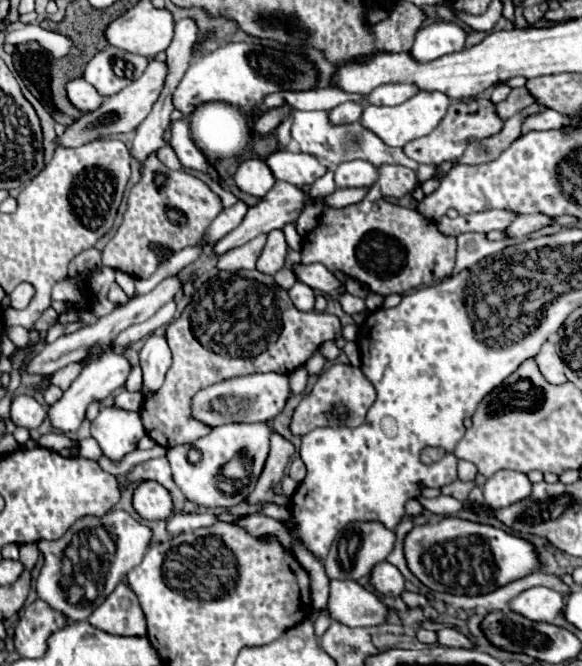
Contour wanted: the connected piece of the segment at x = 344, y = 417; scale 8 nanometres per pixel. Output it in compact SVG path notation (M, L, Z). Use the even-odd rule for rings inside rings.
M335 364L319 374L313 390L303 396L299 406L291 418L291 432L295 436L305 436L315 428L341 428L341 426L361 426L365 422L365 414L375 402L377 392L375 386L365 378L361 368L351 364Z

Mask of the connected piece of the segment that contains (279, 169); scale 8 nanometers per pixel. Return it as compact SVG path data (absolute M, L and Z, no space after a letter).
M277 150L277 152L269 154L265 158L265 162L277 180L283 180L283 182L289 182L295 186L313 184L327 170L311 154L293 154L287 150Z

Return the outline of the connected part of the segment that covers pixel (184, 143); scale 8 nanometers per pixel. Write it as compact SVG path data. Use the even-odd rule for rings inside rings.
M177 120L171 124L171 146L179 158L179 162L183 164L183 168L195 170L195 172L209 172L209 162L203 156L203 152L193 144L191 140L191 132L189 132L189 124L183 120Z

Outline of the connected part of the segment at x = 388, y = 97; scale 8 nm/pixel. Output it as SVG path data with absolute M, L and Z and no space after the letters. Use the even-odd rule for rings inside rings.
M383 84L367 96L367 102L373 106L397 106L417 92L419 90L413 88L413 84Z

